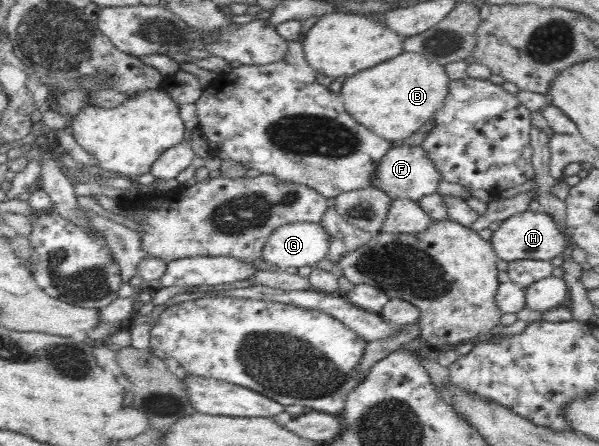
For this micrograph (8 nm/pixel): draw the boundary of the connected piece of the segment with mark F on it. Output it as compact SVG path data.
M422 146L394 147L380 159L376 171L372 173L372 186L380 188L392 199L408 198L417 201L421 197L436 193L442 181L442 174L436 164L430 160Z

